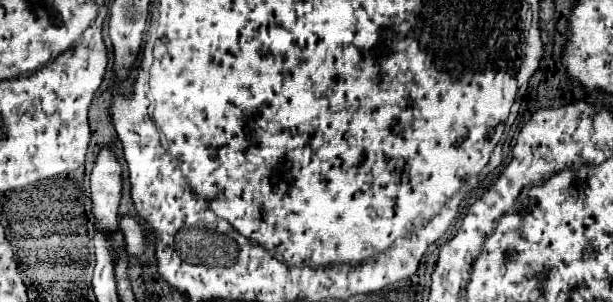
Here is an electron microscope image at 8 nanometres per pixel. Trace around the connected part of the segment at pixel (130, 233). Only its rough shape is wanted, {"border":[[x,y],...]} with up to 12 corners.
{"border":[[133,216],[119,220],[125,248],[133,256],[145,250],[145,230]]}

